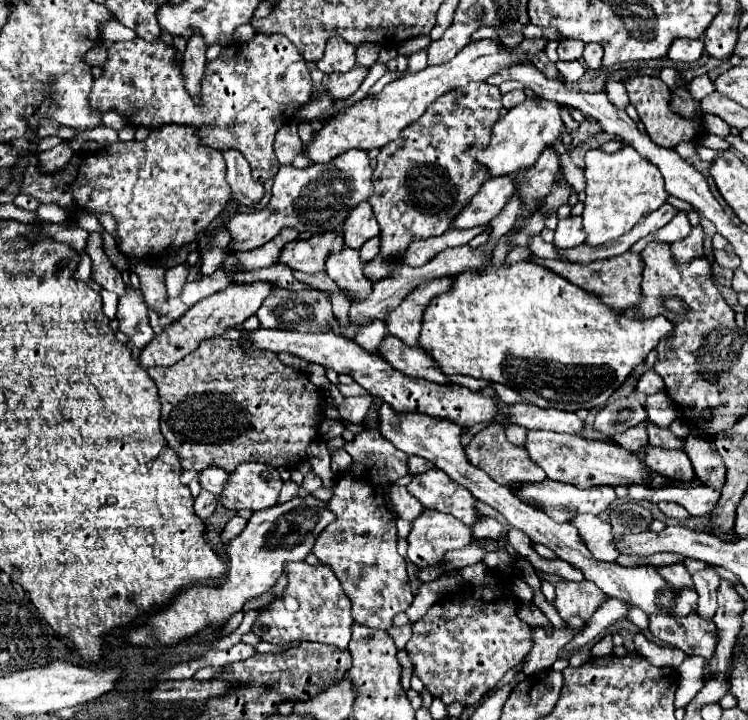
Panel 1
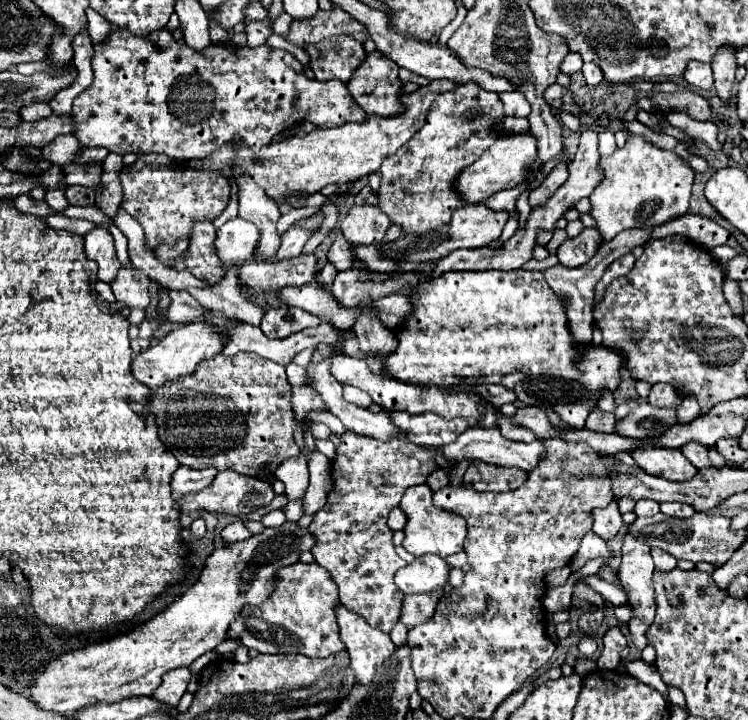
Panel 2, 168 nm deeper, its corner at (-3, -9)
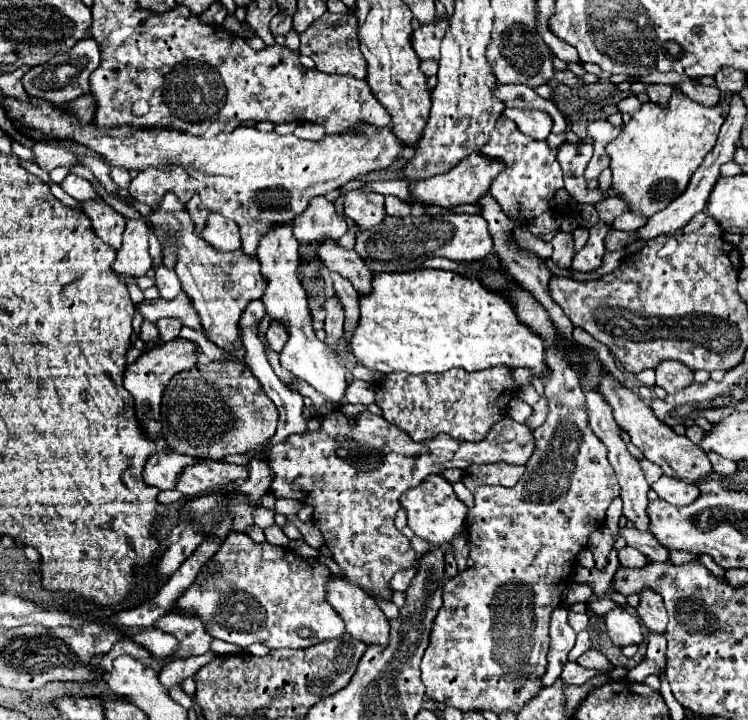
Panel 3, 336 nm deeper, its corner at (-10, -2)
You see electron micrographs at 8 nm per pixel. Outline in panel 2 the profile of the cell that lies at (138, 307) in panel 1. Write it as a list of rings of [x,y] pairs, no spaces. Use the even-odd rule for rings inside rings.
[[[121,266],[117,276],[109,282],[117,302],[123,302],[129,308],[141,306],[147,308],[149,304],[149,276],[133,266]]]

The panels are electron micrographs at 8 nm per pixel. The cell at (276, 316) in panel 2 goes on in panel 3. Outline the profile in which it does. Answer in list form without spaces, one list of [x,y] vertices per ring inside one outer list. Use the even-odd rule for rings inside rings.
[[[272,321],[270,323],[270,327],[268,327],[268,333],[266,333],[266,337],[268,337],[268,343],[270,343],[270,347],[274,349],[274,351],[282,351],[282,347],[286,345],[286,339],[288,339],[288,331],[286,331],[286,327],[282,325],[282,323],[278,323],[278,321]]]

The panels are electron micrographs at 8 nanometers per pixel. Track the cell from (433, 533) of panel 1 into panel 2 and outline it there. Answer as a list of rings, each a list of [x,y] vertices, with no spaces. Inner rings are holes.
[[[427,484],[411,486],[403,500],[401,500],[401,510],[407,516],[407,524],[403,528],[405,540],[403,548],[409,550],[413,556],[423,556],[423,554],[437,554],[441,558],[447,558],[451,554],[457,554],[463,550],[463,542],[467,536],[467,526],[463,522],[461,514],[437,508],[433,504],[433,490]]]

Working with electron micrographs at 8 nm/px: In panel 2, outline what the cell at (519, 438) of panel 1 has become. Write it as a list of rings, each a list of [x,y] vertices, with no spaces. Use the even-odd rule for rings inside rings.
[[[501,412],[497,414],[497,426],[499,426],[499,430],[503,432],[505,438],[519,440],[519,442],[535,442],[535,440],[537,440],[537,436],[535,436],[531,430],[523,428],[523,426],[519,426],[519,424],[515,424],[515,422],[511,422],[511,418],[507,418],[507,416],[501,414]]]

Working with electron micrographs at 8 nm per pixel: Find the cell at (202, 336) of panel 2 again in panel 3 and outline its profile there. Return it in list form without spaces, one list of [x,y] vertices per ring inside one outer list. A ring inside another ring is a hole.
[[[176,337],[172,341],[166,341],[162,345],[156,345],[148,351],[144,351],[134,363],[130,363],[124,371],[124,387],[126,391],[134,397],[134,409],[138,415],[140,425],[144,427],[144,431],[148,433],[148,437],[158,439],[160,437],[160,399],[164,393],[164,387],[168,385],[168,381],[186,369],[192,369],[196,365],[196,359],[200,355],[200,347],[196,347],[194,341],[184,339],[184,337]]]

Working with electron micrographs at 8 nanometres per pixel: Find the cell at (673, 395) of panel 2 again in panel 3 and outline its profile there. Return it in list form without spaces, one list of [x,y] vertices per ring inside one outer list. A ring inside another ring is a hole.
[[[666,361],[656,367],[656,385],[662,387],[666,393],[676,393],[692,385],[692,381],[694,381],[694,373],[682,363]]]

